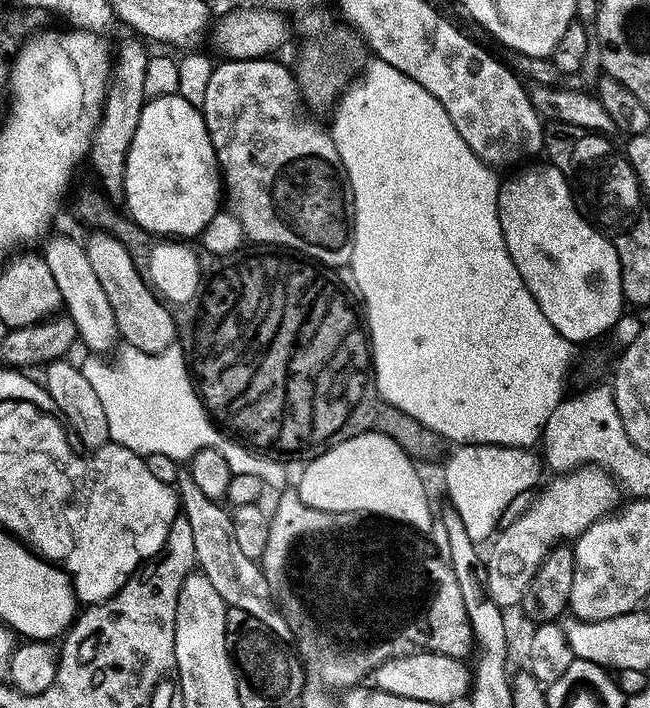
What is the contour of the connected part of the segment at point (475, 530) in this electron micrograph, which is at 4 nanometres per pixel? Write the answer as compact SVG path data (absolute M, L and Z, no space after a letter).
M473 444L461 447L459 451L460 464L449 463L445 470L448 497L461 515L470 538L475 542L484 539L487 541L497 531L501 523L500 515L507 510L508 503L519 492L537 487L536 479L539 478L540 472L536 469L535 458L528 453L531 451L523 447Z

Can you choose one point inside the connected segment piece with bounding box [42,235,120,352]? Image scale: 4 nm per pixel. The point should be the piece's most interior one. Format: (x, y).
(83, 299)

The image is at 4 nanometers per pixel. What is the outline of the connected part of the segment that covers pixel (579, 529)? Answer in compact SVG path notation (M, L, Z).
M573 468L551 478L553 480L544 489L541 487L535 493L537 496L533 498L532 505L517 520L510 521L508 525L505 523L495 533L492 549L486 552L487 595L500 609L509 610L523 601L530 578L534 578L551 548L575 541L591 524L609 515L621 503L620 485L601 468Z

